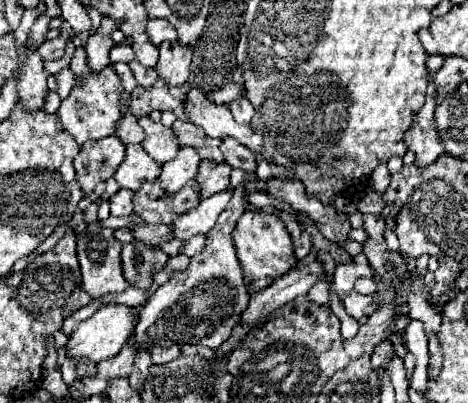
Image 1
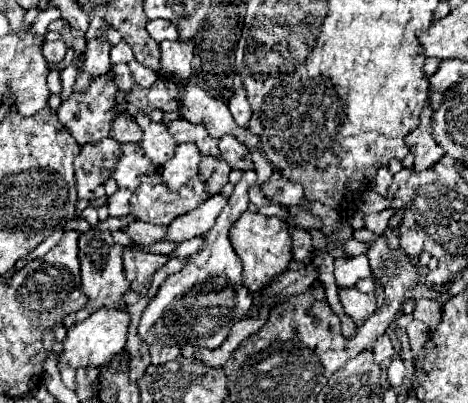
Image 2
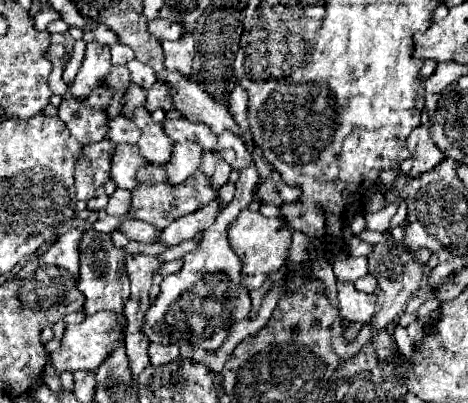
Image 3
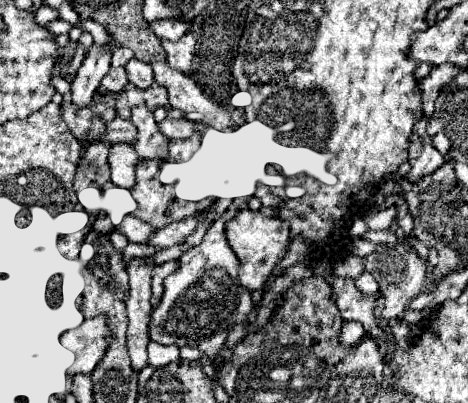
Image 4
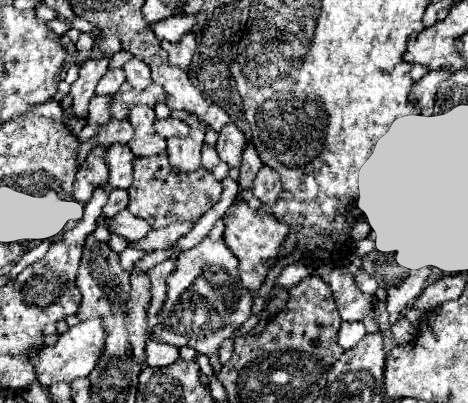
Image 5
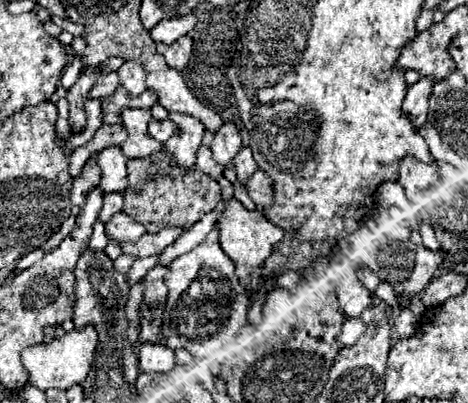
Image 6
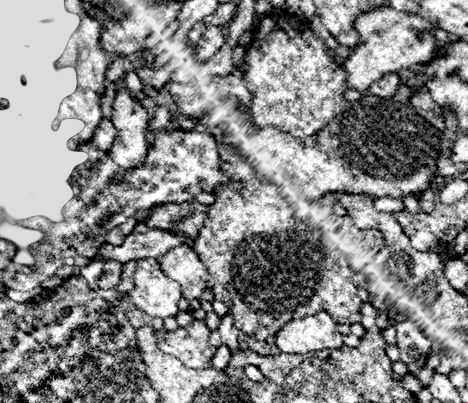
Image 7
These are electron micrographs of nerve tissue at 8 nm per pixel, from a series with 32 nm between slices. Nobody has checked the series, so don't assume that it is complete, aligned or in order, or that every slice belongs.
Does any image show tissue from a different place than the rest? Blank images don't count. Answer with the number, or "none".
7

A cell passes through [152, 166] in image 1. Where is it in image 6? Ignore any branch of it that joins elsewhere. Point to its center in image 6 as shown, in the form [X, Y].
[113, 161]

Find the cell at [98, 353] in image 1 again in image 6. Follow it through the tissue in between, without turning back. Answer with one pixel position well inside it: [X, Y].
[67, 361]

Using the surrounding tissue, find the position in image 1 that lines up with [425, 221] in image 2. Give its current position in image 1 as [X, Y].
[425, 221]

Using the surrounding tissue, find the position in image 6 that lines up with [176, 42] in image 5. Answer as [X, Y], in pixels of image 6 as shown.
[172, 45]

